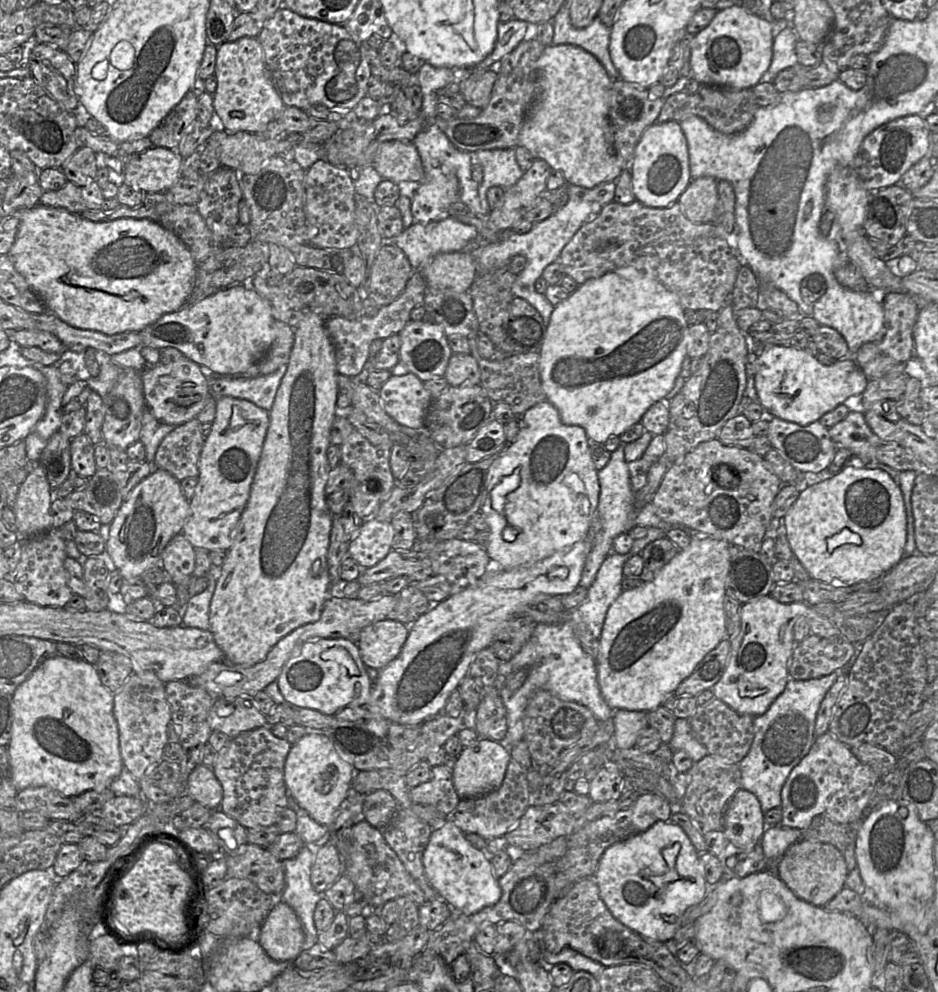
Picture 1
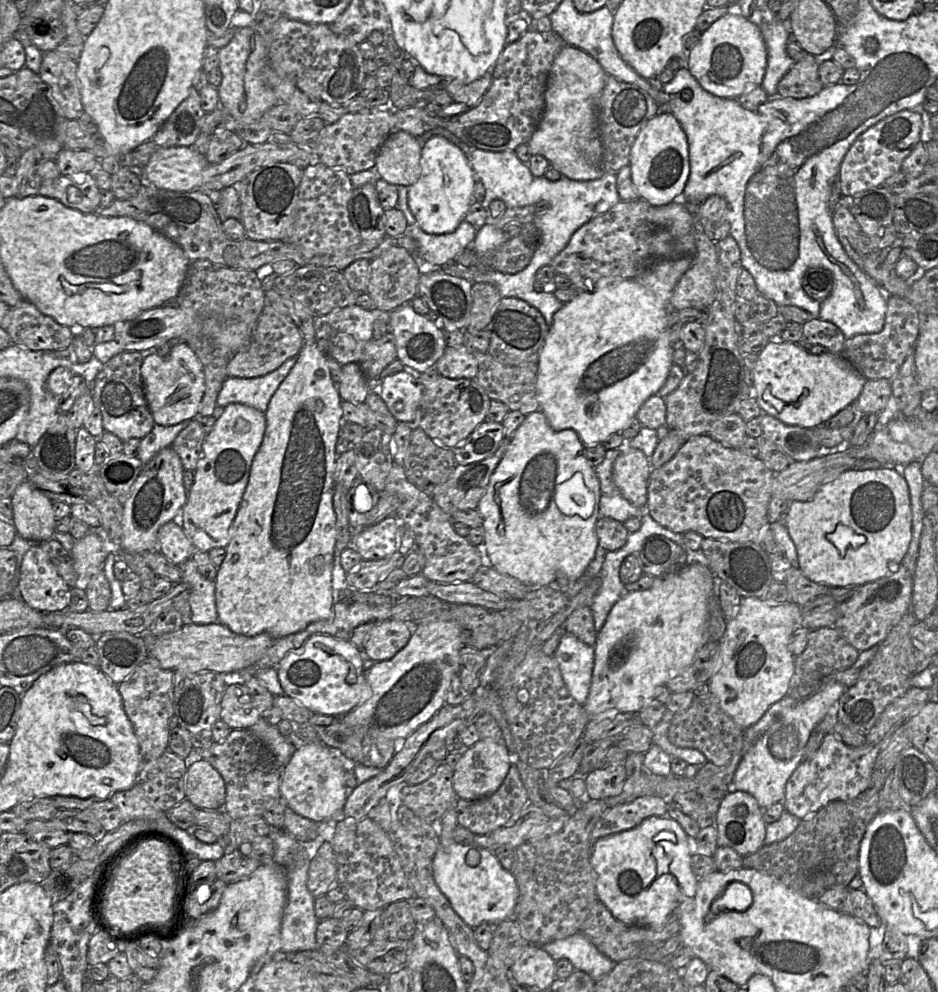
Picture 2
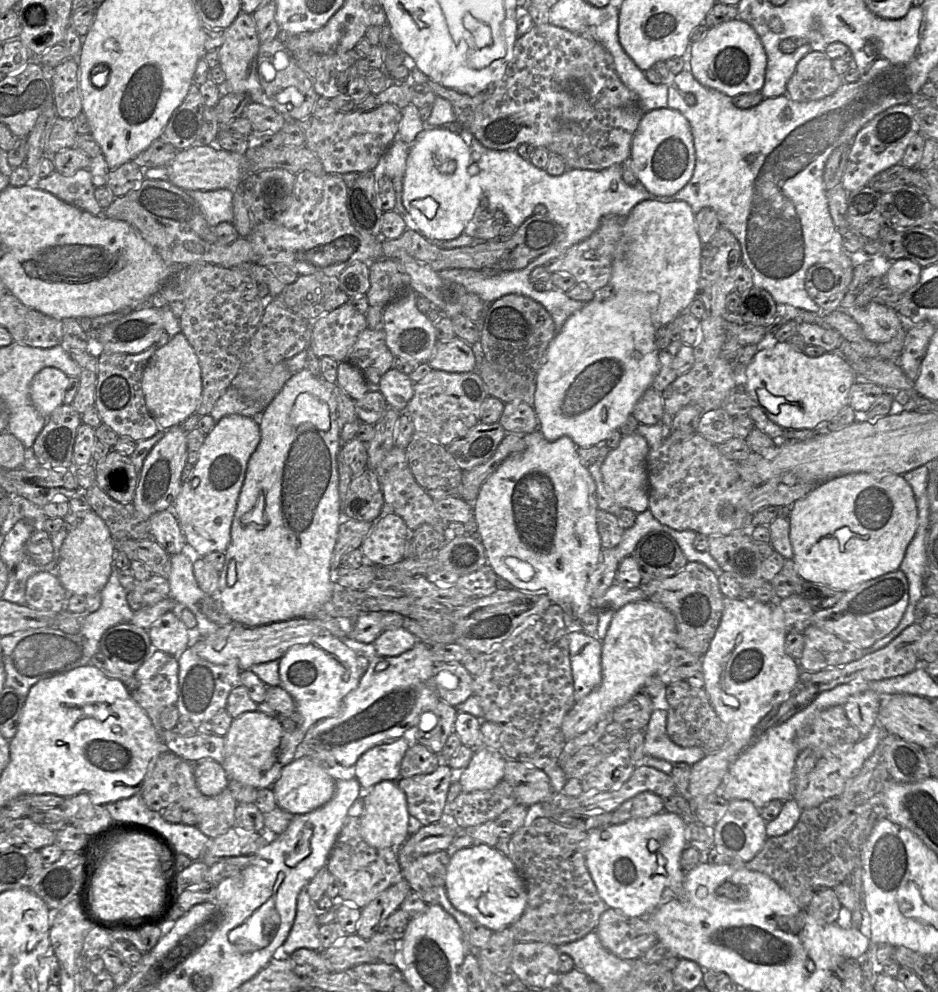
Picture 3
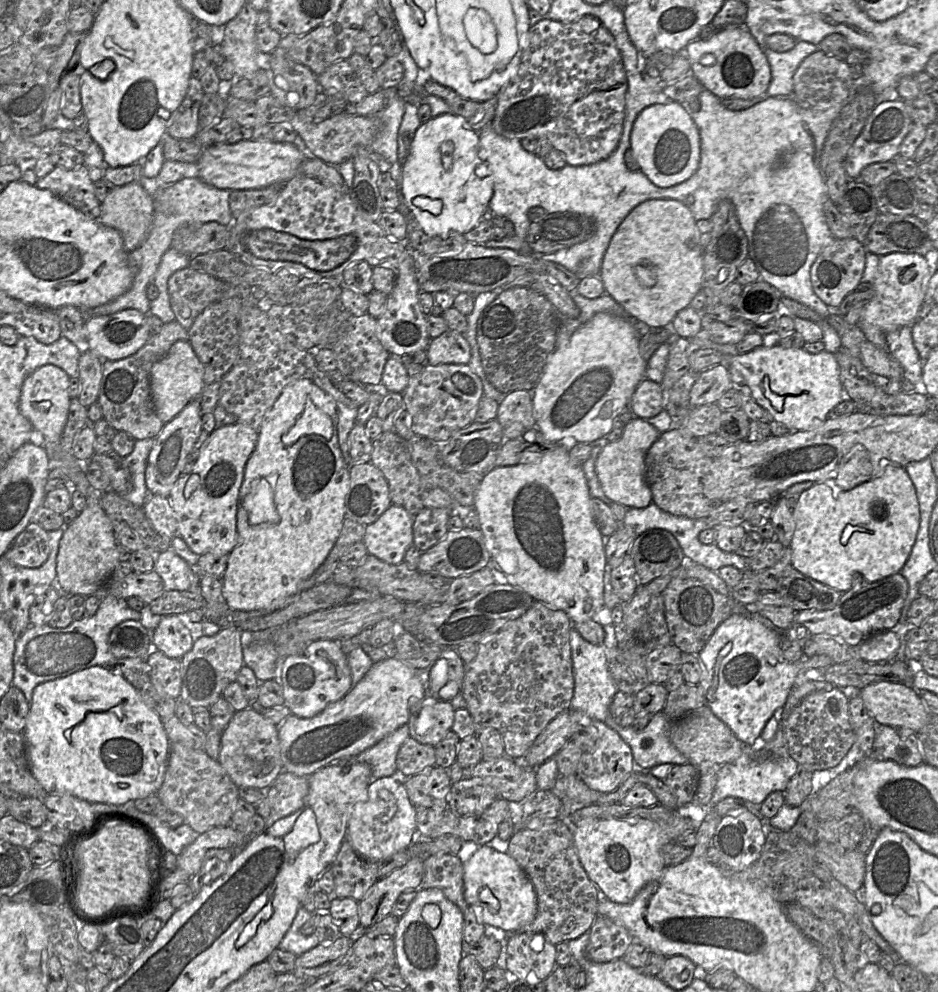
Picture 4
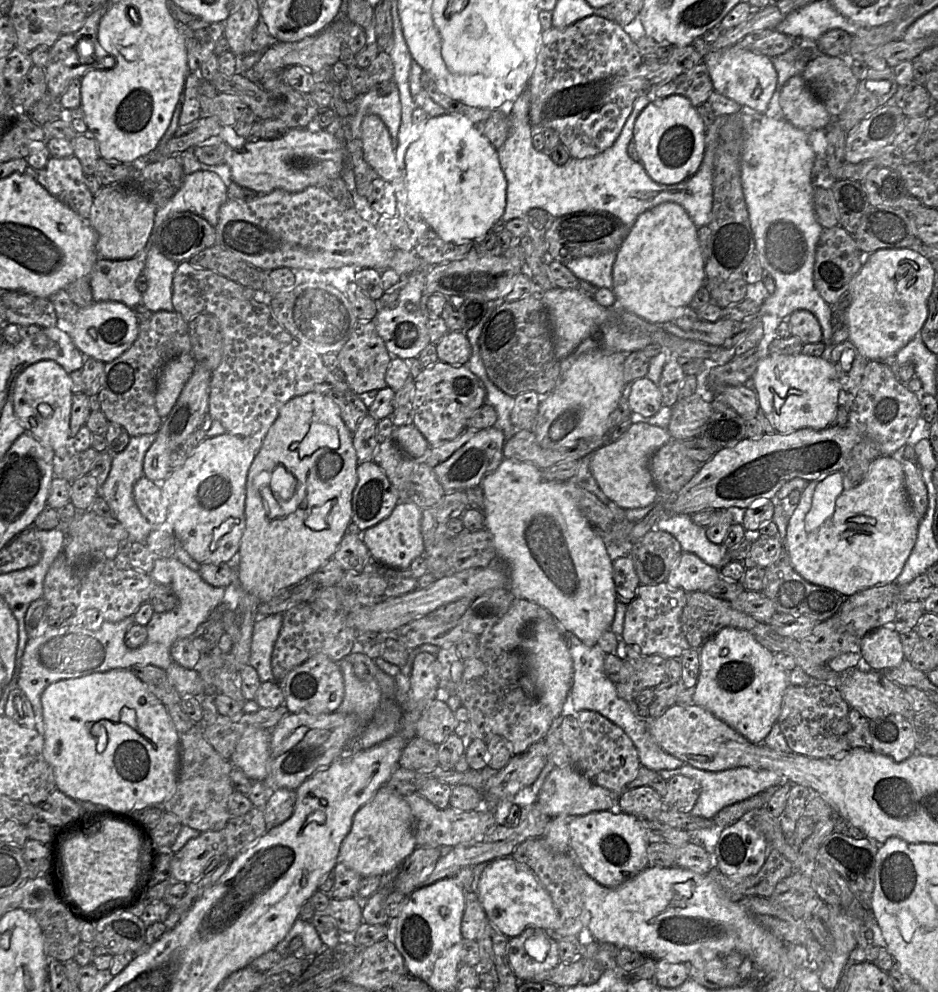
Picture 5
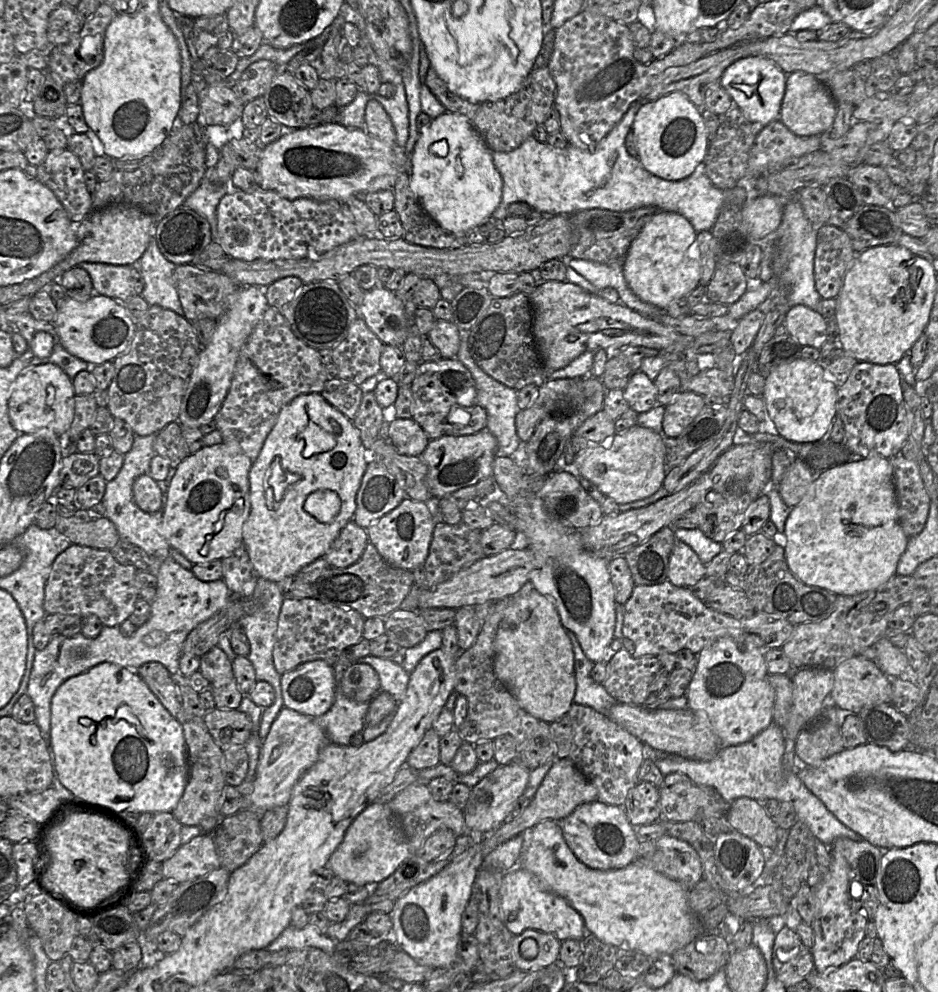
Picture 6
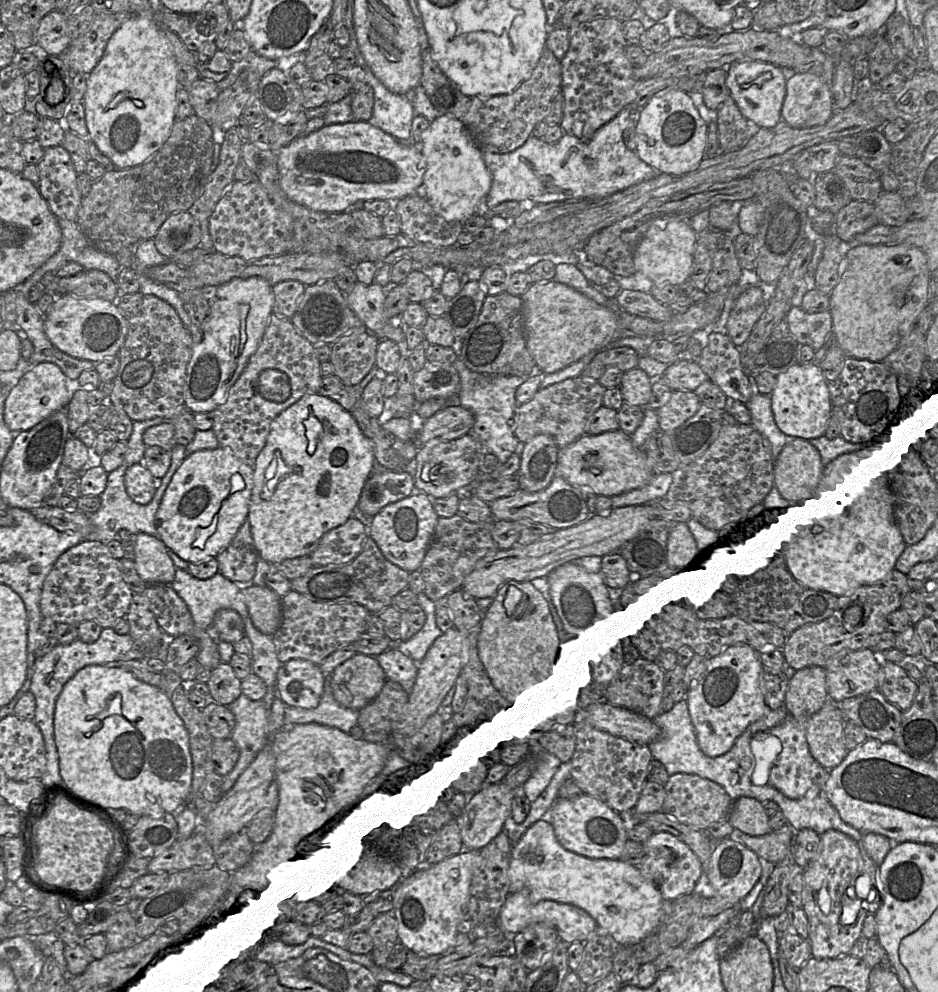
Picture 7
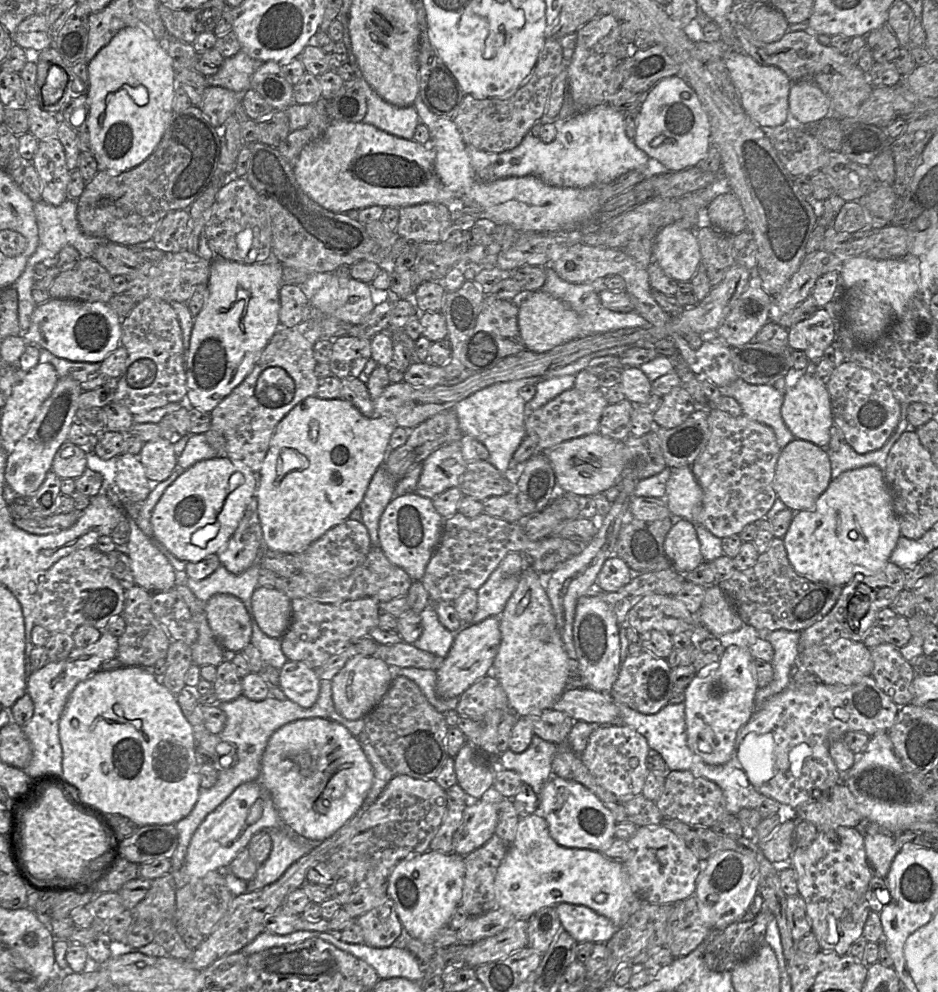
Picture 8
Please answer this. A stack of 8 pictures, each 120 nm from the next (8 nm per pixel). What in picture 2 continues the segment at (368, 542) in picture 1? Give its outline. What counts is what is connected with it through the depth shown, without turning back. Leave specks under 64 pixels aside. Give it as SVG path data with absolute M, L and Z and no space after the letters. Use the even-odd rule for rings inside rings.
M386 517L354 536L351 546L365 561L377 561L394 556L398 552L401 526L402 523L397 517Z

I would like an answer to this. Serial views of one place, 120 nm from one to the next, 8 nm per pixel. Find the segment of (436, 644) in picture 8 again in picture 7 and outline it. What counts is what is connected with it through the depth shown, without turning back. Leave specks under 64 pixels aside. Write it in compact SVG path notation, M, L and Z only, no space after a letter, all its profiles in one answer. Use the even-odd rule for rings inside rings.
M424 592L418 594L418 605L426 613L426 622L417 634L408 640L398 643L398 649L420 663L434 642L442 637L445 632L437 625L437 604Z

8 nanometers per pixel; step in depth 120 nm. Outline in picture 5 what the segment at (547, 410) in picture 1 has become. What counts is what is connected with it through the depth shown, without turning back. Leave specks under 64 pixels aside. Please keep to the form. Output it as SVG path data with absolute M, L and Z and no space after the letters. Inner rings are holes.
M504 458L499 466L487 474L482 480L481 487L484 494L483 513L485 515L485 529L493 536L496 558L506 567L509 575L508 588L516 598L524 598L545 608L554 617L564 632L574 634L587 646L597 645L602 634L609 630L615 615L616 592L613 581L613 564L602 533L595 529L580 511L577 502L568 491L568 482L547 480L542 470L529 462L521 462Z

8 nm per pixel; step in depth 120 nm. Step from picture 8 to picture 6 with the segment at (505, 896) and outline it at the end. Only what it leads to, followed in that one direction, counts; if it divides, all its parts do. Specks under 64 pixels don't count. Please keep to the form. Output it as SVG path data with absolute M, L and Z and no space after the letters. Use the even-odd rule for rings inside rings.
M544 820L523 833L519 866L534 874L546 887L563 897L583 918L586 932L617 948L639 951L652 959L670 957L700 935L700 924L688 904L688 889L649 865L630 863L620 869L597 870L580 862L568 847L555 820Z

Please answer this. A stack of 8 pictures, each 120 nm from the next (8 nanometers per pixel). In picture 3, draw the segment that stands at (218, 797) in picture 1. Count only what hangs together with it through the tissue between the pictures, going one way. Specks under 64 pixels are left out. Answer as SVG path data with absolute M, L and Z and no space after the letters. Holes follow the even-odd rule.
M201 759L194 763L194 777L198 789L206 796L218 795L228 788L228 775L213 759Z

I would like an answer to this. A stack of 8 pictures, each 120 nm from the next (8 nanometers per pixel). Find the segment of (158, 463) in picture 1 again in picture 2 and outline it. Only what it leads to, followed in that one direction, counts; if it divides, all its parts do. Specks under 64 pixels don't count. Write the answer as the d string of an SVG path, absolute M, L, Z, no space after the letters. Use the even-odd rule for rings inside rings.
M197 418L189 421L176 436L171 448L179 456L184 470L196 470L205 437Z

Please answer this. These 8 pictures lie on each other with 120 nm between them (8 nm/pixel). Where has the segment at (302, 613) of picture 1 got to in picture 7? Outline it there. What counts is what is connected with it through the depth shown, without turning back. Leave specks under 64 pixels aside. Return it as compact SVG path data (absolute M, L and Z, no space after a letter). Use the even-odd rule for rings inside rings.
M306 393L299 401L281 412L273 420L265 446L256 458L254 466L254 486L247 519L250 523L252 538L259 557L268 563L277 563L285 559L310 556L327 531L344 524L353 516L353 511L357 507L360 494L367 479L377 469L380 468L378 468L375 463L373 443L362 433L350 411L344 409L336 401L319 393Z

